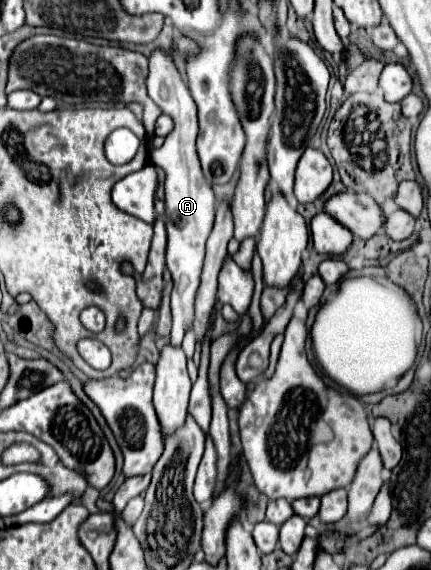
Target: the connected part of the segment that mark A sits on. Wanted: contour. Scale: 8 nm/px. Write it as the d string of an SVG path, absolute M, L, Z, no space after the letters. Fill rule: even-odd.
M154 50L150 56L150 74L146 80L148 96L162 108L164 114L172 116L174 130L172 136L166 138L160 150L154 150L150 160L166 172L166 230L168 230L168 250L166 250L166 266L174 278L172 290L172 336L170 344L181 346L184 338L184 328L192 324L194 318L194 294L200 284L200 270L204 264L204 248L208 234L214 224L214 210L216 198L202 176L198 154L196 154L196 134L198 134L198 120L196 120L196 104L188 92L186 82L182 80L180 72L172 62L170 52Z

